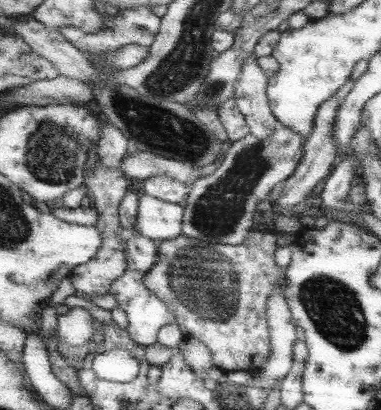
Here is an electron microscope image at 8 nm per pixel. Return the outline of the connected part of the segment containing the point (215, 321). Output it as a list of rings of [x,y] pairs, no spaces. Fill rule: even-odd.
[[[250,229],[238,245],[207,244],[182,234],[155,242],[156,255],[144,274],[144,287],[166,304],[187,336],[206,346],[210,363],[224,373],[253,372],[268,357],[265,303],[276,286],[284,285],[284,272],[273,260],[276,236]]]

